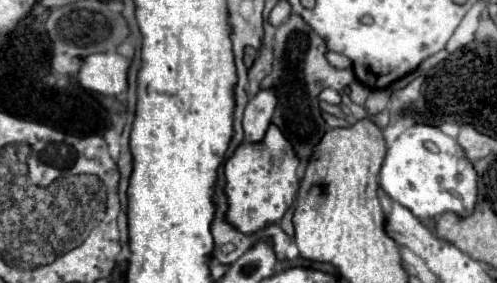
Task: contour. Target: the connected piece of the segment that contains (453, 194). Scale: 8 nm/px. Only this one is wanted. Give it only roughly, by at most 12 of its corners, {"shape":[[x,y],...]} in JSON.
{"shape":[[385,127],[379,185],[419,219],[467,217],[477,171],[453,137]]}

